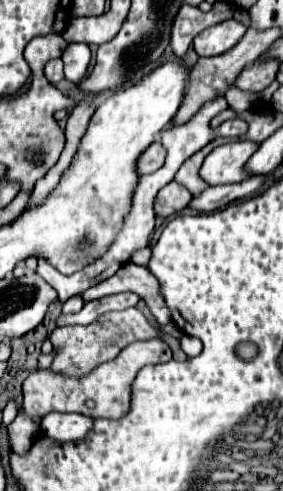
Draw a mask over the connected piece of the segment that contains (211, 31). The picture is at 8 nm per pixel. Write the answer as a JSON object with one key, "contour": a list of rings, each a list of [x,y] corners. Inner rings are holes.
{"contour":[[[236,19],[216,23],[194,37],[194,51],[199,57],[222,54],[234,47],[242,39],[244,33],[246,33],[246,27],[242,23],[238,23]]]}

